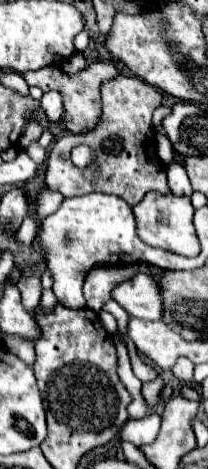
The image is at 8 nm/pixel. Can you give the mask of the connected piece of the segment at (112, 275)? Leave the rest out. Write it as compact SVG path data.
M96 265L88 271L86 283L84 283L84 297L86 297L86 307L100 313L104 303L112 299L112 289L128 279L132 279L138 273L150 273L154 277L164 275L166 271L156 267L156 265L124 265L124 267L114 267L114 265Z

